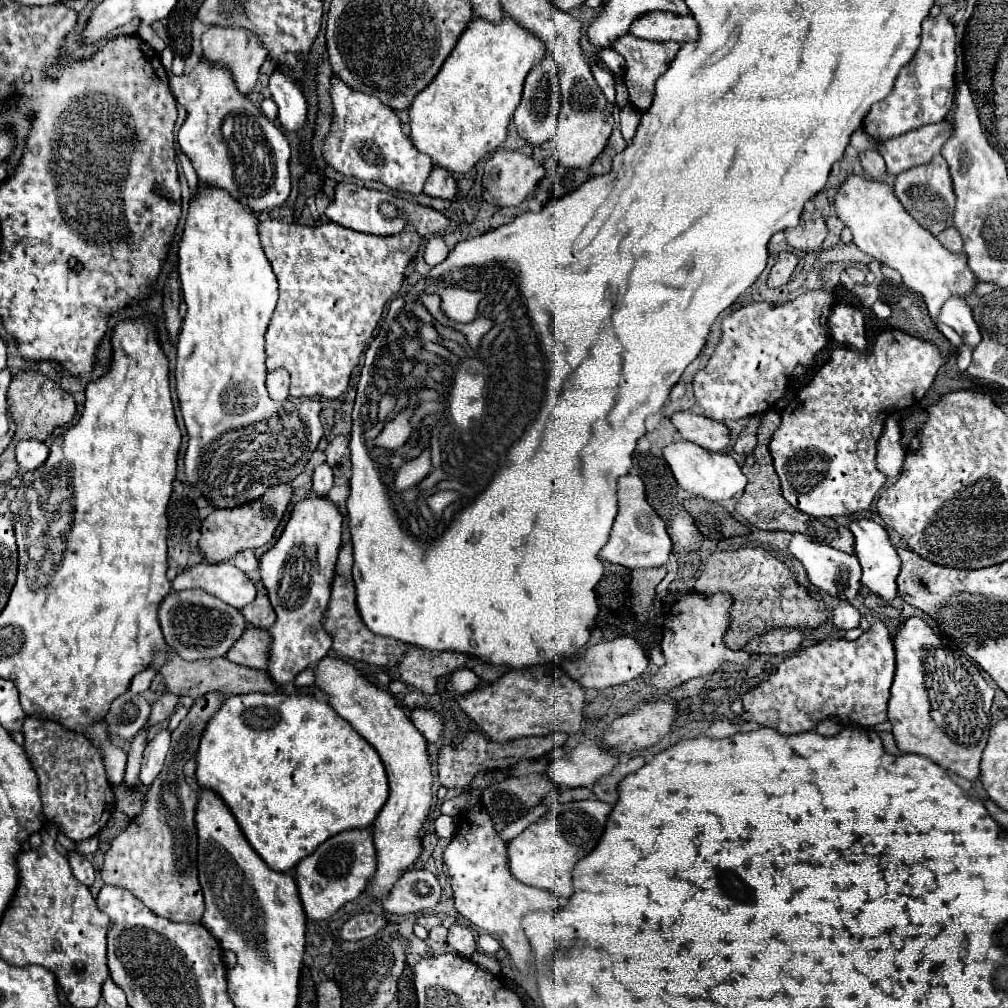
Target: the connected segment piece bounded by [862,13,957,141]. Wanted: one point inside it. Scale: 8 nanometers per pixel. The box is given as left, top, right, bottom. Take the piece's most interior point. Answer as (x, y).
(924, 92)

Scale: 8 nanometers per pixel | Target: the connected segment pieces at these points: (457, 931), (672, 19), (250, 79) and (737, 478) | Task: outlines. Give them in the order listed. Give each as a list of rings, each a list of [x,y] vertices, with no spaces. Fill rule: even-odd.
[[[452,925],[452,927],[450,927],[450,931],[448,931],[448,943],[450,943],[460,955],[464,955],[464,957],[468,957],[468,959],[470,959],[472,953],[476,951],[476,941],[474,941],[470,929],[464,927],[464,925]]]
[[[659,10],[634,21],[630,33],[648,41],[676,41],[676,43],[696,41],[700,37],[698,24],[692,15],[680,17]]]
[[[208,27],[206,33],[202,35],[202,49],[204,49],[204,59],[214,63],[214,65],[220,65],[220,67],[226,67],[232,77],[234,77],[234,83],[238,87],[238,91],[242,95],[250,95],[256,81],[258,81],[258,71],[260,71],[260,65],[266,61],[266,49],[262,47],[260,39],[254,37],[250,31],[246,29],[230,29],[230,27]]]
[[[676,441],[670,443],[668,447],[662,449],[662,455],[666,459],[666,463],[670,465],[678,485],[698,497],[704,497],[708,501],[724,501],[724,499],[732,499],[734,495],[742,493],[746,487],[746,477],[740,469],[740,465],[726,453],[712,453],[706,451],[702,447],[698,447],[696,443],[690,441]]]

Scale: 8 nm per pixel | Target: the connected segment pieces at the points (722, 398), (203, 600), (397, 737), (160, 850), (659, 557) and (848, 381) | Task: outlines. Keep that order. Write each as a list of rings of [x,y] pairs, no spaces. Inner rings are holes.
[[[808,291],[798,299],[772,307],[768,303],[750,303],[734,313],[730,313],[722,321],[722,337],[720,343],[706,363],[694,377],[694,395],[696,403],[702,407],[706,417],[716,421],[736,421],[744,417],[752,417],[756,413],[770,411],[774,403],[786,393],[786,387],[792,379],[792,371],[796,365],[810,367],[814,363],[816,353],[828,343],[828,315],[834,307],[834,295],[830,291]]]
[[[200,589],[170,591],[160,605],[158,617],[168,647],[186,661],[224,657],[248,627],[238,609],[218,601],[218,597]]]
[[[324,657],[320,661],[320,665],[316,667],[316,685],[328,695],[328,703],[334,707],[334,711],[378,751],[386,767],[390,795],[374,821],[378,869],[366,889],[376,899],[382,899],[398,881],[398,877],[410,865],[414,865],[414,861],[422,853],[418,829],[428,817],[432,803],[432,773],[426,753],[426,739],[422,737],[422,733],[418,733],[406,713],[396,707],[396,701],[388,691],[374,687],[352,665],[336,657]]]
[[[206,693],[196,699],[188,715],[180,721],[178,729],[172,733],[172,745],[164,763],[162,773],[144,793],[142,809],[132,819],[132,823],[112,841],[110,849],[104,853],[102,881],[106,885],[116,885],[128,889],[136,895],[148,909],[170,921],[196,923],[204,913],[204,897],[198,883],[198,835],[196,835],[196,803],[198,793],[192,791],[182,775],[184,763],[196,755],[202,729],[206,721],[222,705],[220,693]]]
[[[636,475],[620,477],[618,479],[618,515],[614,519],[608,543],[600,549],[600,559],[624,565],[628,569],[660,567],[668,561],[670,549],[672,549],[672,541],[666,533],[664,521],[648,505],[642,479]]]
[[[886,329],[886,331],[882,331],[882,333],[876,337],[876,341],[874,341],[872,351],[870,351],[870,353],[864,353],[864,355],[856,355],[854,359],[852,359],[852,351],[850,351],[850,349],[848,349],[848,351],[846,351],[846,347],[834,349],[832,355],[830,355],[830,359],[824,363],[824,367],[820,367],[820,369],[816,371],[816,375],[812,377],[812,381],[810,381],[810,383],[786,405],[786,409],[780,413],[782,423],[780,423],[778,431],[772,435],[772,441],[768,443],[770,455],[772,455],[772,459],[774,459],[774,469],[776,469],[778,477],[780,477],[780,483],[782,483],[782,497],[784,497],[792,507],[796,507],[796,509],[800,509],[800,511],[804,511],[804,513],[808,513],[808,515],[818,515],[818,517],[854,515],[854,513],[858,513],[858,511],[868,509],[870,503],[872,503],[872,499],[874,499],[874,493],[880,491],[882,485],[884,485],[884,481],[886,481],[886,477],[876,469],[876,443],[878,443],[878,439],[880,439],[880,435],[882,435],[886,413],[894,411],[896,407],[908,407],[910,401],[916,401],[916,403],[918,403],[918,401],[926,395],[926,391],[932,387],[940,365],[942,365],[942,357],[940,357],[940,349],[938,349],[936,345],[932,345],[932,343],[928,343],[928,341],[922,341],[922,339],[918,339],[918,337],[912,337],[912,335],[908,335],[908,333],[904,333],[904,331],[898,331],[898,329]]]

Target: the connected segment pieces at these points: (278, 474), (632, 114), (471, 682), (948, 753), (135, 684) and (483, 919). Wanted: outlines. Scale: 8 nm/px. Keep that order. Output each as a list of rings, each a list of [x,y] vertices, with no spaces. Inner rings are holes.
[[[204,187],[190,201],[184,235],[178,251],[178,273],[188,313],[178,335],[176,393],[188,431],[184,455],[186,479],[216,509],[246,505],[266,489],[292,483],[310,461],[310,455],[324,437],[318,399],[270,399],[264,385],[264,335],[278,301],[278,283],[258,239],[258,219],[224,189]]]
[[[626,105],[620,109],[620,131],[622,131],[622,137],[630,143],[638,125],[640,125],[640,119],[642,119],[642,113],[638,109],[634,109],[634,105]]]
[[[458,669],[450,675],[448,687],[456,693],[468,693],[480,685],[480,677],[470,669]]]
[[[910,617],[902,623],[894,637],[894,647],[896,675],[888,701],[888,721],[892,723],[898,749],[934,759],[958,777],[976,781],[980,775],[980,757],[992,727],[990,705],[994,689],[970,657],[946,647],[920,617]]]
[[[148,667],[142,673],[134,675],[134,679],[130,681],[130,691],[132,693],[144,693],[150,687],[150,681],[154,679],[154,675],[156,675],[156,671],[152,667]]]
[[[480,803],[460,815],[458,831],[444,849],[444,865],[448,867],[456,911],[476,927],[498,937],[510,953],[514,965],[522,973],[528,973],[532,951],[520,925],[522,915],[536,909],[554,913],[558,911],[560,903],[558,897],[548,889],[534,889],[532,885],[522,885],[512,877],[508,867],[508,841],[504,841],[494,829],[492,817]]]

